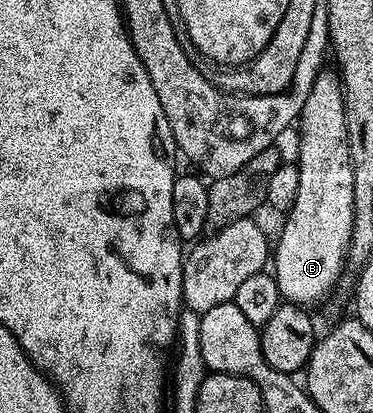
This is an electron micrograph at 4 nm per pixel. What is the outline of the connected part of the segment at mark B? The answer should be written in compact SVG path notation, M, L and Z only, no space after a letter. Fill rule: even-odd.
M322 70L318 75L311 93L307 93L307 101L303 105L299 116L299 128L301 127L301 148L297 151L295 162L299 169L299 193L295 193L295 205L284 216L285 224L281 227L281 236L275 239L275 250L271 255L271 274L277 281L277 289L282 300L286 303L298 305L309 305L305 303L317 303L329 295L329 290L337 283L341 275L341 266L344 268L347 263L347 252L349 249L349 238L353 228L353 174L351 173L351 157L349 156L349 142L347 141L347 117L345 116L345 93L339 82L338 76L332 70Z

